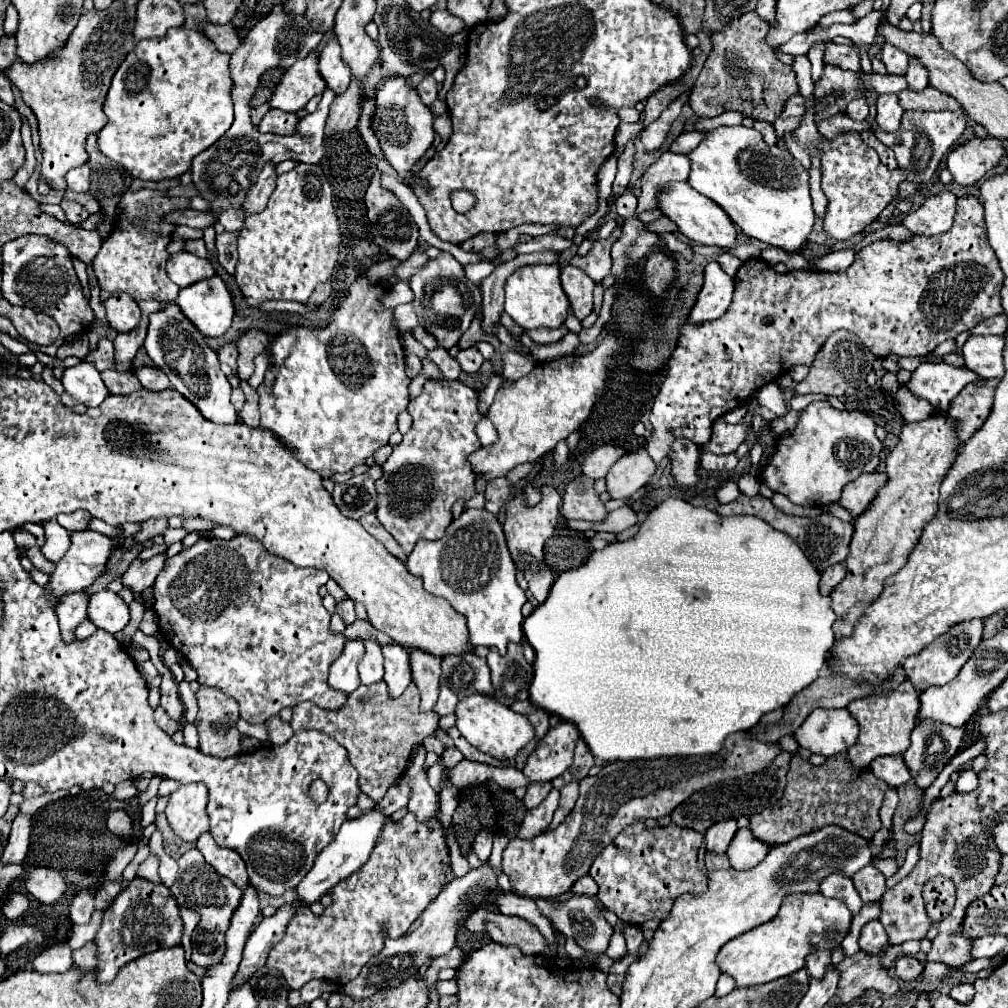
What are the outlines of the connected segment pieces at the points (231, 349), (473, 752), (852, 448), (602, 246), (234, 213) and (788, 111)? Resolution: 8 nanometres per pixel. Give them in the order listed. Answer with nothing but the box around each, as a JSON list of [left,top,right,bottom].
[[219,343,237,371],[447,727,507,767],[761,401,881,505],[571,233,621,281],[219,209,245,233],[781,95,805,119]]

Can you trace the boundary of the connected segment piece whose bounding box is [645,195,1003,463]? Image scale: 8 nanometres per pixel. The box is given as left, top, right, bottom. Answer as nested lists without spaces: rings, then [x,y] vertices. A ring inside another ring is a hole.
[[[969,195],[959,197],[953,227],[935,237],[913,235],[909,241],[881,239],[863,247],[853,265],[841,273],[823,271],[787,271],[775,273],[763,259],[751,259],[741,265],[735,275],[735,293],[727,313],[703,325],[683,325],[677,349],[673,351],[667,367],[667,377],[651,407],[653,435],[647,439],[647,451],[653,461],[669,455],[671,443],[679,437],[705,445],[711,435],[711,423],[737,405],[747,405],[749,397],[773,381],[777,375],[787,373],[795,365],[811,365],[815,353],[837,329],[847,329],[861,337],[873,355],[885,357],[889,351],[901,357],[929,355],[939,343],[955,339],[961,331],[969,331],[987,317],[1003,313],[999,291],[1003,287],[1003,271],[987,241],[983,219],[983,203]]]

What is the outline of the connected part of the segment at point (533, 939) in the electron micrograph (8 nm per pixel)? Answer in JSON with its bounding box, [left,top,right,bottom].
[485,913,545,955]

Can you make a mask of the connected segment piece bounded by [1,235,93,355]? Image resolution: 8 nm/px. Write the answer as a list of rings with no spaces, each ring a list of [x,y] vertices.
[[[23,235],[13,241],[7,241],[3,245],[3,297],[11,305],[29,307],[33,311],[41,311],[49,317],[53,317],[61,329],[59,341],[55,341],[49,347],[39,347],[35,343],[29,343],[33,351],[43,351],[47,355],[55,355],[59,345],[63,345],[67,339],[83,333],[89,329],[93,321],[93,311],[87,305],[87,299],[83,297],[79,279],[73,269],[73,257],[71,253],[41,235]]]

